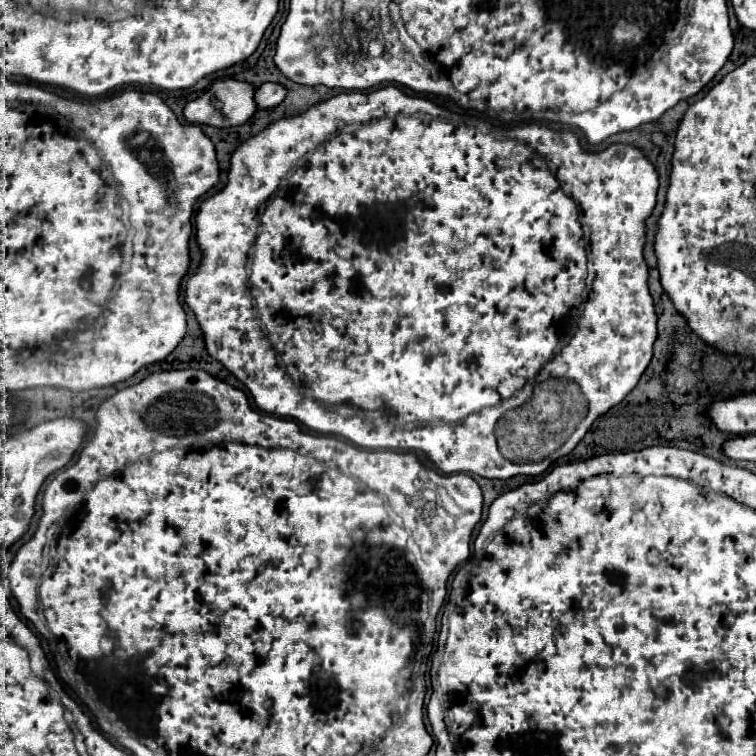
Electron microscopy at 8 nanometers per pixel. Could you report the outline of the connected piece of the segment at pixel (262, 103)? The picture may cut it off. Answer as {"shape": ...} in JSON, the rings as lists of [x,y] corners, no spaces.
{"shape":[[[263,83],[255,93],[257,107],[259,109],[277,107],[285,99],[285,93],[287,93],[287,89],[281,83]]]}

